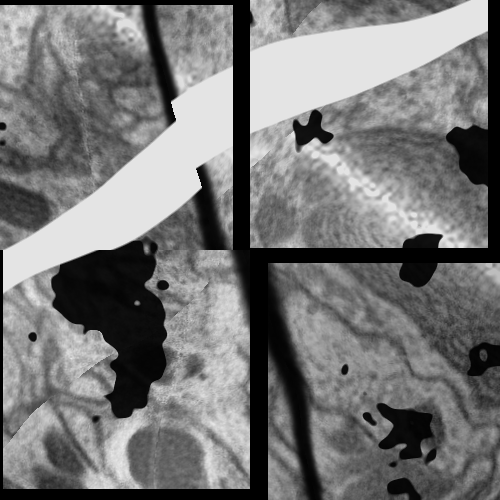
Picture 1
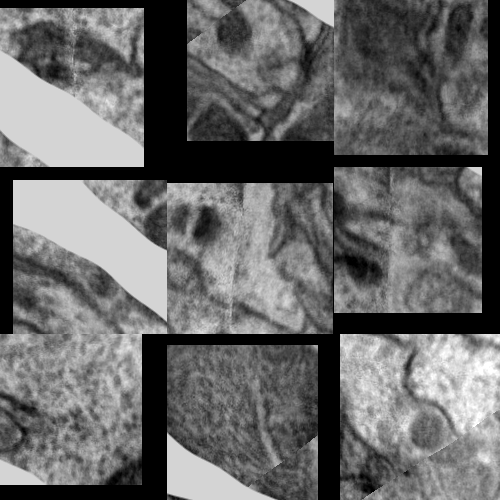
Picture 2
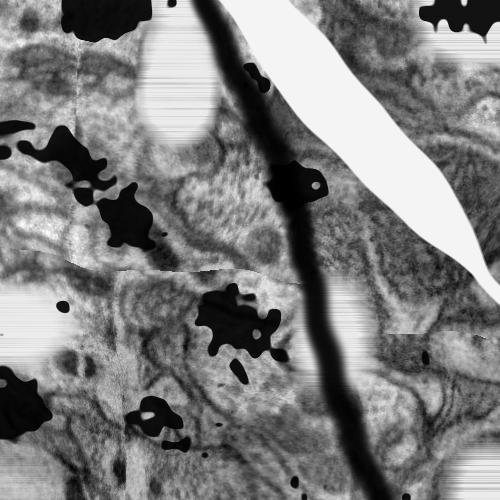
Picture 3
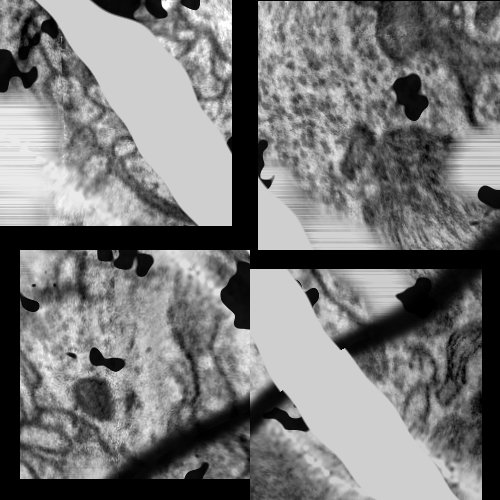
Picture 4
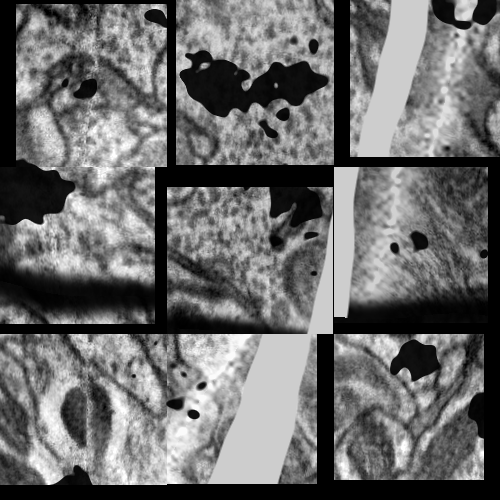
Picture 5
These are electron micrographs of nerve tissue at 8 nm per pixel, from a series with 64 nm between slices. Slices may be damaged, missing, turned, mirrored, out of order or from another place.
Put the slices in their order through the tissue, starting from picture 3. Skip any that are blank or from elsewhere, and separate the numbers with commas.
3, 2, 5, 4, 1

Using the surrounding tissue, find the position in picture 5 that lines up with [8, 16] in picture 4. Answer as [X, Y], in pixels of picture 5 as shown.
[43, 54]

